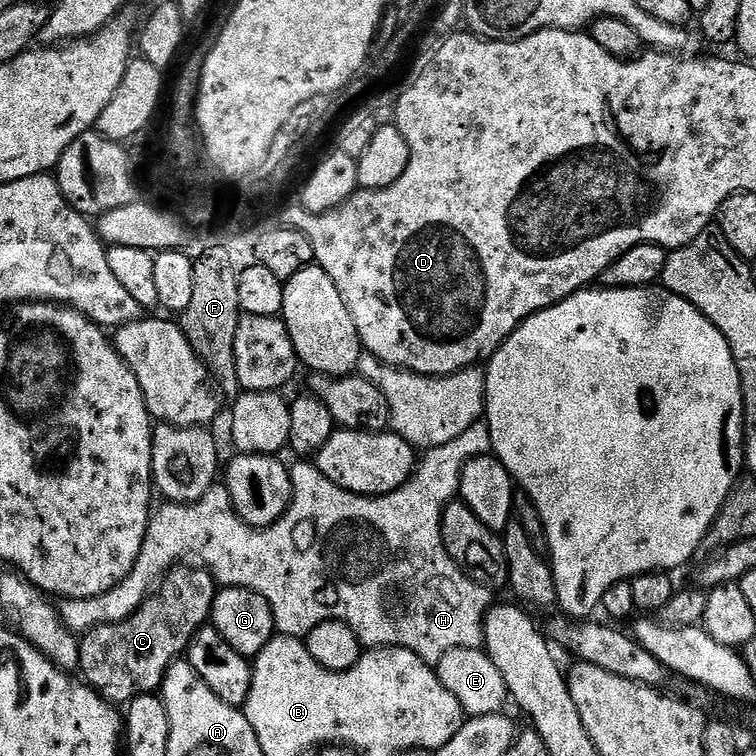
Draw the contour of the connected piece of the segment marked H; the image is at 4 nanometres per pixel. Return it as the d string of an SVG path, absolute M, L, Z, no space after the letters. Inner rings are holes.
M367 354L361 355L358 372L359 375L365 376L382 390L382 394L388 403L391 431L395 432L397 436L400 436L406 442L410 442L412 447L417 450L432 448L425 455L424 453L421 455L421 458L417 461L415 471L412 472L412 475L409 476L401 487L382 496L357 496L356 493L347 492L345 488L340 488L334 482L330 482L330 478L323 476L315 463L308 462L308 464L296 465L293 463L290 468L292 474L292 504L289 506L288 511L285 512L284 517L271 524L268 528L251 528L245 520L241 520L240 515L234 510L228 489L223 486L214 486L204 497L200 500L194 500L190 504L161 503L161 508L159 505L149 519L146 538L142 542L142 550L138 550L138 562L134 562L130 574L126 574L126 578L122 578L122 582L118 582L118 586L114 586L106 594L98 594L94 598L65 599L58 608L60 616L64 619L64 625L74 633L83 634L103 624L113 624L114 622L130 618L138 610L138 606L142 606L144 599L153 591L157 581L167 576L174 566L179 565L183 561L180 560L183 556L200 556L199 563L211 572L217 585L230 588L249 588L250 591L258 593L262 598L266 598L266 602L274 614L277 633L281 636L304 638L307 637L310 630L314 630L314 626L318 626L324 620L342 620L354 629L361 645L371 646L372 648L409 648L411 652L418 654L427 664L433 666L440 663L442 654L446 654L455 648L480 648L484 642L484 618L487 616L489 607L493 603L493 593L485 585L478 584L472 577L467 576L463 568L458 567L450 558L448 548L444 542L443 517L445 509L457 497L460 491L463 466L474 457L485 456L491 453L492 439L490 438L487 421L480 420L480 422L474 423L476 419L481 419L484 416L485 373L479 367L473 366L471 368L464 368L462 371L455 372L449 376L419 376L417 372L405 372L402 368L393 368L391 364L383 364L378 357ZM364 600L400 601L392 608L392 620L388 620L384 624L384 620L380 616L374 617L373 620L368 617L368 608L364 605Z

